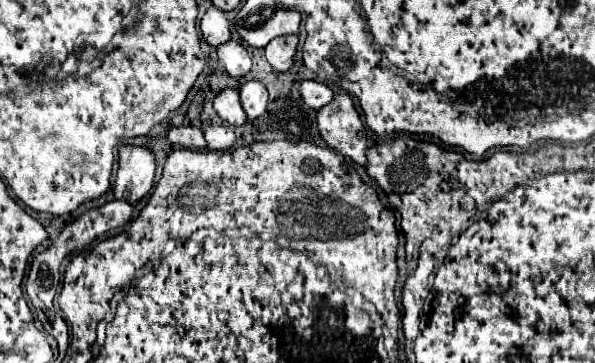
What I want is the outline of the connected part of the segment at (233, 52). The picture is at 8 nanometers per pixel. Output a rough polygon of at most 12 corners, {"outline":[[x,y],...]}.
{"outline":[[235,40],[217,48],[233,78],[249,74],[251,56]]}

